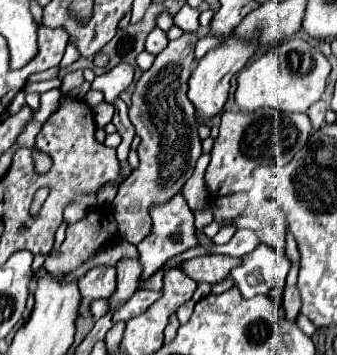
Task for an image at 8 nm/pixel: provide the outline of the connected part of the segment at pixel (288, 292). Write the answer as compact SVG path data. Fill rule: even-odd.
M288 286L288 288L284 290L282 306L284 306L284 310L286 310L286 318L294 322L294 320L298 318L298 314L300 314L300 306L302 306L302 302L300 302L300 294L298 294L296 286Z

